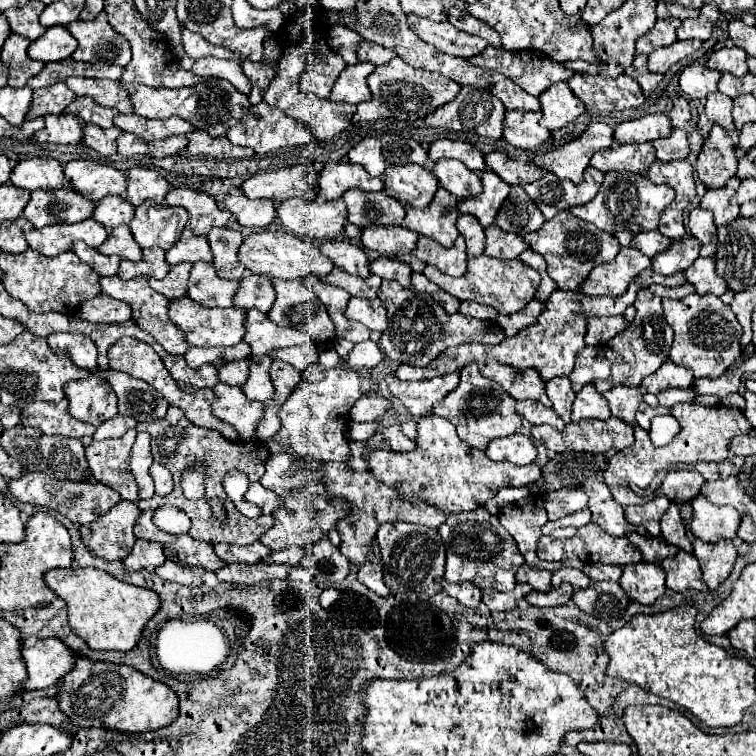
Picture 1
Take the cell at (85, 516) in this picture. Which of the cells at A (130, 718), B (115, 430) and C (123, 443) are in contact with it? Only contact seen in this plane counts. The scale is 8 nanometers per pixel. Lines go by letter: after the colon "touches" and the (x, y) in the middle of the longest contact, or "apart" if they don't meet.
A: apart
B: apart
C: touches (109, 486)

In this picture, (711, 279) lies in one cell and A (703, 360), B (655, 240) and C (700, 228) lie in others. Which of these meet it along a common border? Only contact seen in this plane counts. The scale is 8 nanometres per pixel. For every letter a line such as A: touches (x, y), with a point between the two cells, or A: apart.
A: touches (707, 294)
B: apart
C: touches (706, 256)

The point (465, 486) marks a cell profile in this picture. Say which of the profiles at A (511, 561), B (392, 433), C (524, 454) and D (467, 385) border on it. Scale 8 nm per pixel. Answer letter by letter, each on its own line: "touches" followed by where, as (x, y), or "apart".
A: touches (465, 510)
B: touches (403, 451)
C: touches (506, 460)
D: touches (456, 432)

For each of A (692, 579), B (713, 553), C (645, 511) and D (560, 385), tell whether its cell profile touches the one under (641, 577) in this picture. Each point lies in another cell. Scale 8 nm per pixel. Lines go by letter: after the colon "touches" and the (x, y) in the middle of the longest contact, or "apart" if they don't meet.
A: touches (665, 575)
B: apart
C: apart
D: apart

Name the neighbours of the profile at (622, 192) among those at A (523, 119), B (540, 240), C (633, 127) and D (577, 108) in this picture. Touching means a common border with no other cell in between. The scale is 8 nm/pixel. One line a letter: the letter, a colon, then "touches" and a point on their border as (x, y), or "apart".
A: apart
B: touches (590, 222)
C: apart
D: apart

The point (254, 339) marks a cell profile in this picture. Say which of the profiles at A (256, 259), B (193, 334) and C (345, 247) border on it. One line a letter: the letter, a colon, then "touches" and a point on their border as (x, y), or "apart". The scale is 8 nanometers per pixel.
A: apart
B: touches (243, 326)
C: apart

